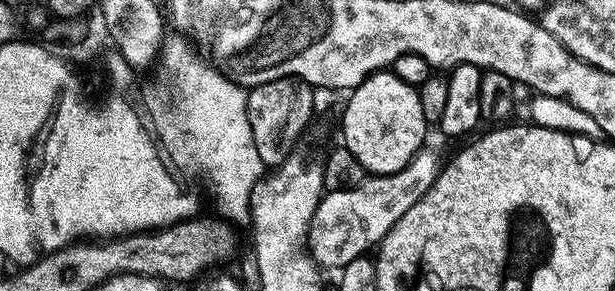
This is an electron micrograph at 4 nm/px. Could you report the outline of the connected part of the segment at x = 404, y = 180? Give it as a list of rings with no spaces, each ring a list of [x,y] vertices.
[[[424,146],[404,168],[393,174],[371,174],[356,188],[328,191],[320,196],[311,225],[307,227],[307,250],[311,259],[320,269],[342,270],[353,258],[368,255],[385,239],[401,214],[431,189],[440,167],[438,154],[430,146]]]

